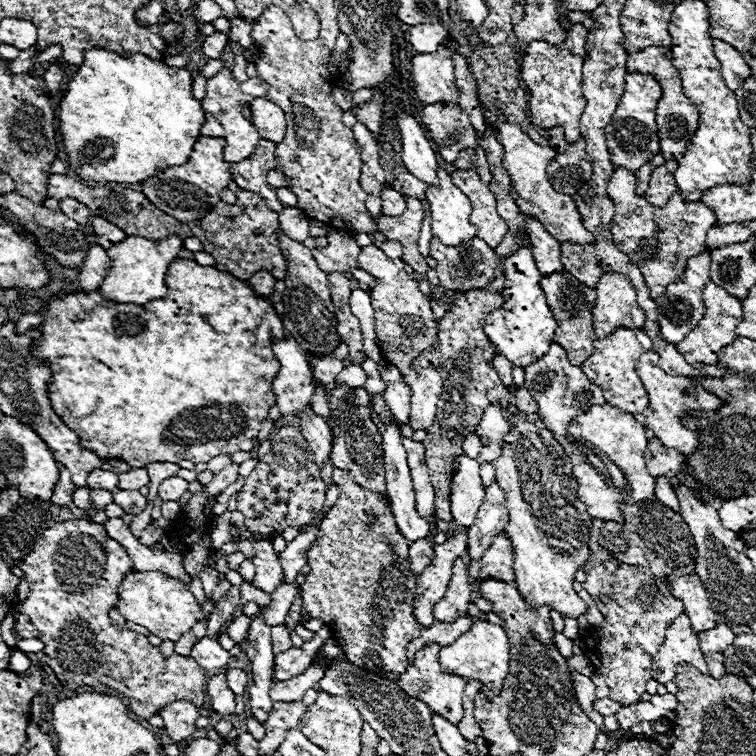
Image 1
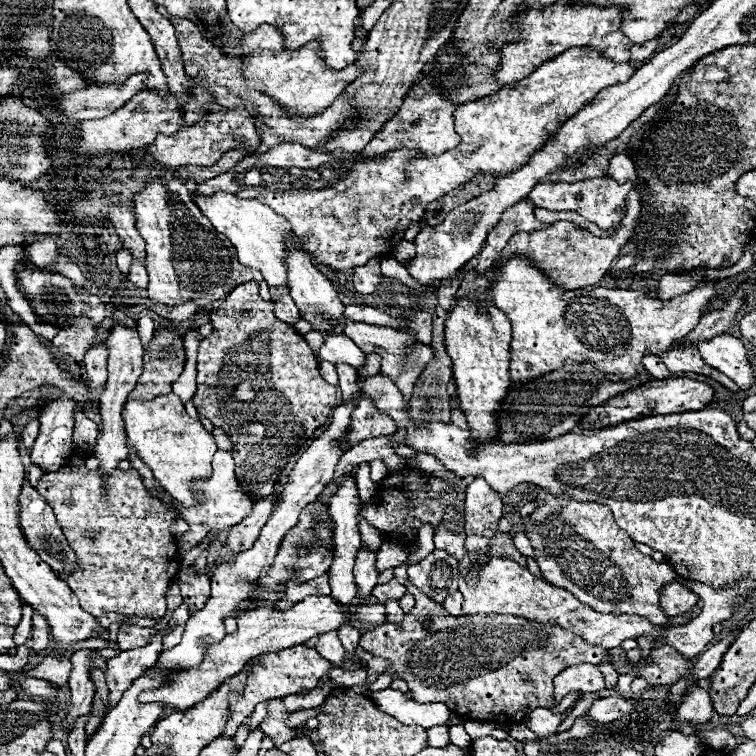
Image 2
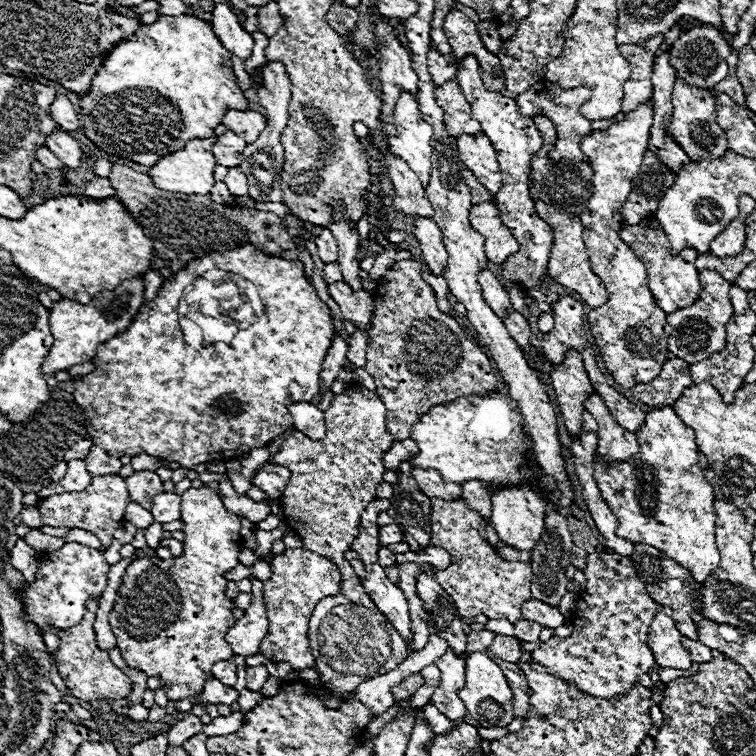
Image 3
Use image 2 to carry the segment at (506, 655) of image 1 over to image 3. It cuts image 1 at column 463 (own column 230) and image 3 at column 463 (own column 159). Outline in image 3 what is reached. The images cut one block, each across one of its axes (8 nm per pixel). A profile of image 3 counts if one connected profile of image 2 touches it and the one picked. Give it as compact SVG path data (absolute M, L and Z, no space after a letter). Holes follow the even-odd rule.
M472 652L466 658L466 686L458 690L458 696L462 698L468 716L472 716L480 726L492 728L492 726L508 726L514 720L514 702L512 702L512 690L506 682L506 676L502 674L500 666L490 660L484 652Z

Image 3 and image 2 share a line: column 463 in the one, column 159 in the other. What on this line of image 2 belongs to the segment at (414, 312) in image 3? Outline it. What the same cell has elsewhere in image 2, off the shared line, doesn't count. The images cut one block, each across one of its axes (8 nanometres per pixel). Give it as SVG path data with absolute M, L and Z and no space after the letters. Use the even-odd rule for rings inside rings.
M172 326L156 330L144 350L144 372L128 400L146 400L170 394L170 386L184 372L184 338Z

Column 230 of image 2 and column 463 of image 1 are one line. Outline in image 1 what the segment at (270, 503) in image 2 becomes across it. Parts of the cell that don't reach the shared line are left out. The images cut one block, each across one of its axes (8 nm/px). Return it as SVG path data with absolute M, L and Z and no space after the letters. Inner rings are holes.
M468 528L448 536L444 544L434 546L434 558L430 566L416 578L416 598L414 614L420 620L422 628L428 628L434 622L434 604L444 598L448 582L452 578L452 564L456 558L464 556L468 550Z

